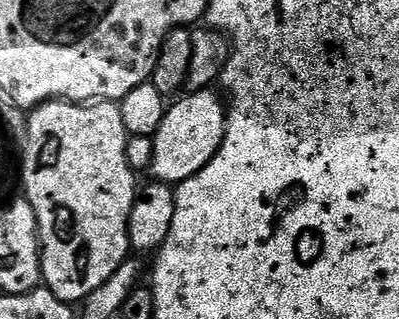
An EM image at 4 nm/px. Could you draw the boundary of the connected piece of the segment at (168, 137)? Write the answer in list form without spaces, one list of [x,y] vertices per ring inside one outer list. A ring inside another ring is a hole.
[[[202,88],[199,92],[180,95],[174,101],[176,104],[172,103],[168,107],[165,118],[161,118],[161,126],[153,137],[153,162],[149,172],[150,175],[155,175],[152,177],[156,181],[172,186],[184,184],[219,153],[227,129],[228,105],[224,97],[216,92],[211,88]]]

